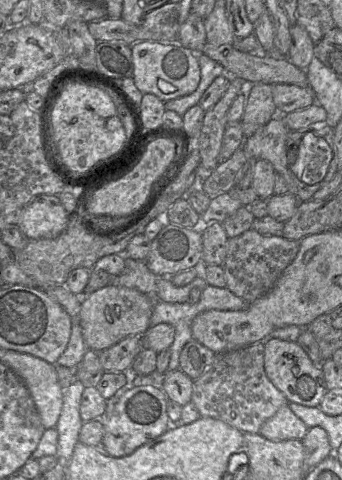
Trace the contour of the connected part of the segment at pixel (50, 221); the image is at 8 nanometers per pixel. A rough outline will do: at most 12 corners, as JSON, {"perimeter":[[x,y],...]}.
{"perimeter":[[56,195],[23,208],[18,227],[29,240],[53,239],[68,220]]}

